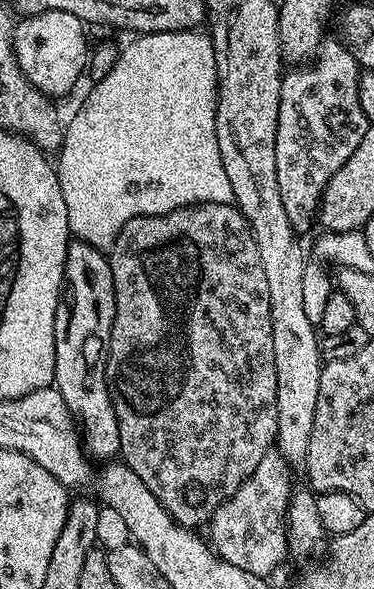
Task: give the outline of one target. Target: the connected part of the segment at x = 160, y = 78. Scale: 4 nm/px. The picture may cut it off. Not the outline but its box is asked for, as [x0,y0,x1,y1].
[55,31,234,251]

